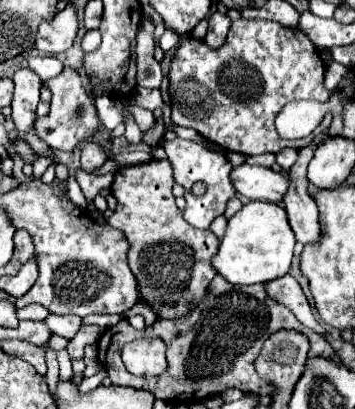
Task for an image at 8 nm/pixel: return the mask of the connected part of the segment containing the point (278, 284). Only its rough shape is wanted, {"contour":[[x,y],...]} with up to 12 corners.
{"contour":[[291,275],[265,283],[265,291],[321,337],[325,327]]}

